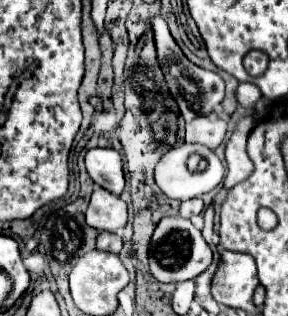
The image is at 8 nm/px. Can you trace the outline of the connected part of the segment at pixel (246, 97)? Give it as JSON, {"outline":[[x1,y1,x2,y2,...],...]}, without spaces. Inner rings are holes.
{"outline":[[239,84,236,91,236,98,243,107,251,107,262,97,259,88,255,88,253,84]]}

